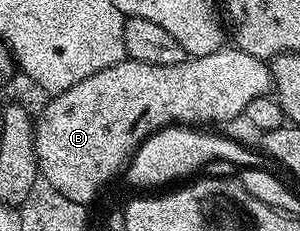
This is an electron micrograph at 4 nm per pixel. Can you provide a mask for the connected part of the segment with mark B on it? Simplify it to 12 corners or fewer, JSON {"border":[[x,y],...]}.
{"border":[[236,47],[124,60],[56,94],[40,176],[88,206],[165,126],[219,127],[273,93]]}

